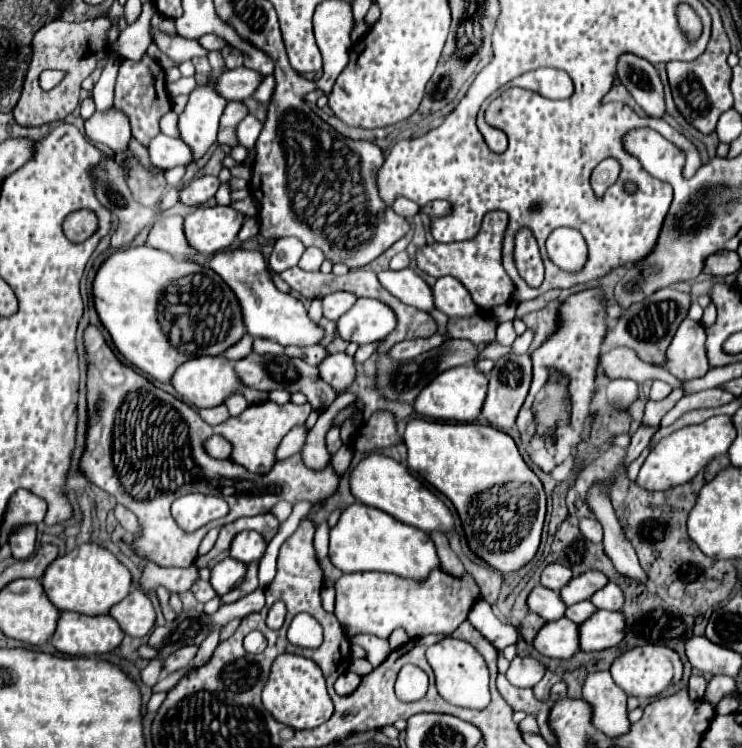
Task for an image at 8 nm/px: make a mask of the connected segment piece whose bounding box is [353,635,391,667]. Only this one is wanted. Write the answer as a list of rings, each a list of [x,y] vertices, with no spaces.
[[[357,635],[357,637],[353,639],[353,643],[361,645],[361,647],[365,649],[367,659],[369,659],[369,663],[371,663],[373,667],[381,665],[381,663],[387,659],[387,655],[391,653],[389,641],[387,641],[387,639],[379,639],[379,637],[375,637],[375,635]]]

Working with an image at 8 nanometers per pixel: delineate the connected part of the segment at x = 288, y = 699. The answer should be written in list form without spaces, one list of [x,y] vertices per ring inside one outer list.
[[[279,655],[271,667],[267,687],[263,689],[263,705],[275,721],[293,729],[315,729],[333,714],[333,701],[325,687],[325,677],[317,663],[299,655]]]

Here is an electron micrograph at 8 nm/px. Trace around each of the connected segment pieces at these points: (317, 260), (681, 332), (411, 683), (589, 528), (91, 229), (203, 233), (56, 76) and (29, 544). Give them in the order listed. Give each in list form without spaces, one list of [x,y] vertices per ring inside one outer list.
[[[309,247],[309,249],[305,249],[305,253],[299,261],[299,267],[305,271],[319,271],[323,261],[325,261],[325,255],[317,247]]]
[[[683,319],[665,355],[667,359],[661,369],[667,369],[677,379],[689,381],[703,377],[709,371],[703,325],[691,319]]]
[[[403,665],[395,681],[395,695],[401,701],[417,701],[427,693],[427,685],[429,677],[423,669],[415,665]]]
[[[581,519],[579,521],[579,529],[583,531],[583,535],[593,541],[593,543],[601,543],[603,541],[603,527],[599,521],[595,519]]]
[[[73,211],[63,223],[63,233],[73,243],[83,243],[89,239],[89,235],[95,233],[95,227],[97,215],[93,211]]]
[[[199,207],[185,217],[185,237],[199,253],[213,255],[237,239],[243,219],[233,207]]]
[[[46,70],[40,75],[39,83],[43,90],[48,91],[58,85],[64,78],[65,72]]]
[[[25,525],[19,527],[11,537],[9,537],[9,545],[13,549],[13,557],[15,559],[29,559],[35,551],[35,525]]]

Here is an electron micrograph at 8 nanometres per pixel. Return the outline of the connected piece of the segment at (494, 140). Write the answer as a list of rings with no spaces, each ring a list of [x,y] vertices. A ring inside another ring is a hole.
[[[499,89],[497,93],[493,93],[493,95],[483,103],[483,107],[481,107],[481,111],[479,111],[479,119],[477,119],[477,127],[479,127],[479,131],[483,133],[487,145],[491,147],[491,151],[497,151],[497,153],[503,153],[503,151],[507,149],[507,135],[505,135],[501,129],[497,129],[497,127],[493,127],[493,125],[489,125],[489,123],[485,121],[485,111],[487,111],[489,103],[491,103],[501,91],[503,91],[503,89]]]

